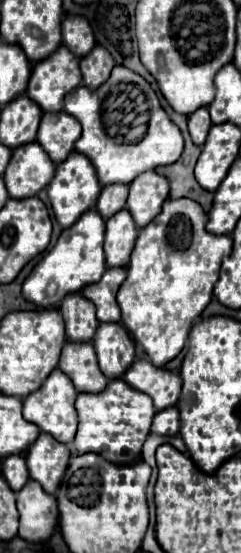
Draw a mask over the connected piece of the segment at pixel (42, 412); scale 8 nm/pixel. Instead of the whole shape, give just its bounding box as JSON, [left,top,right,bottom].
[24,369,78,443]

